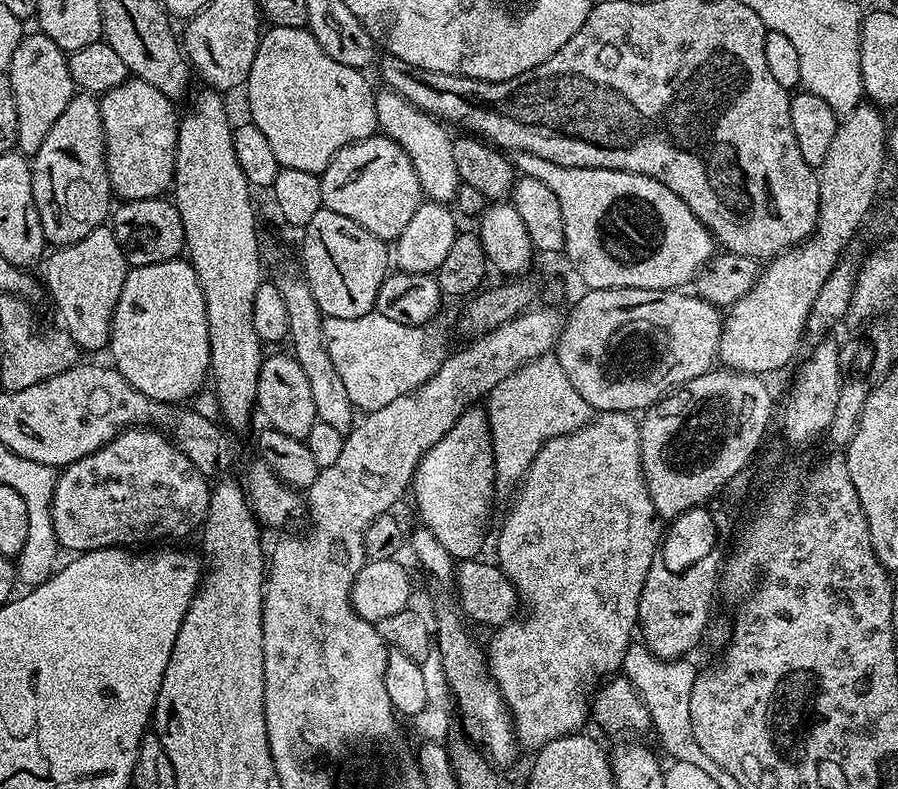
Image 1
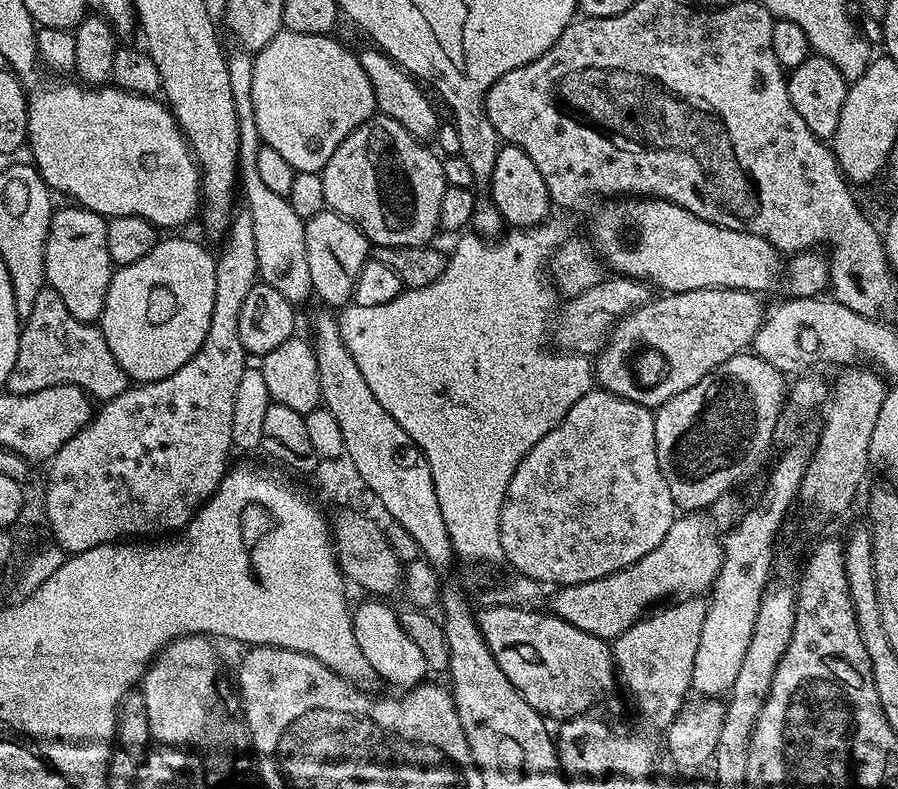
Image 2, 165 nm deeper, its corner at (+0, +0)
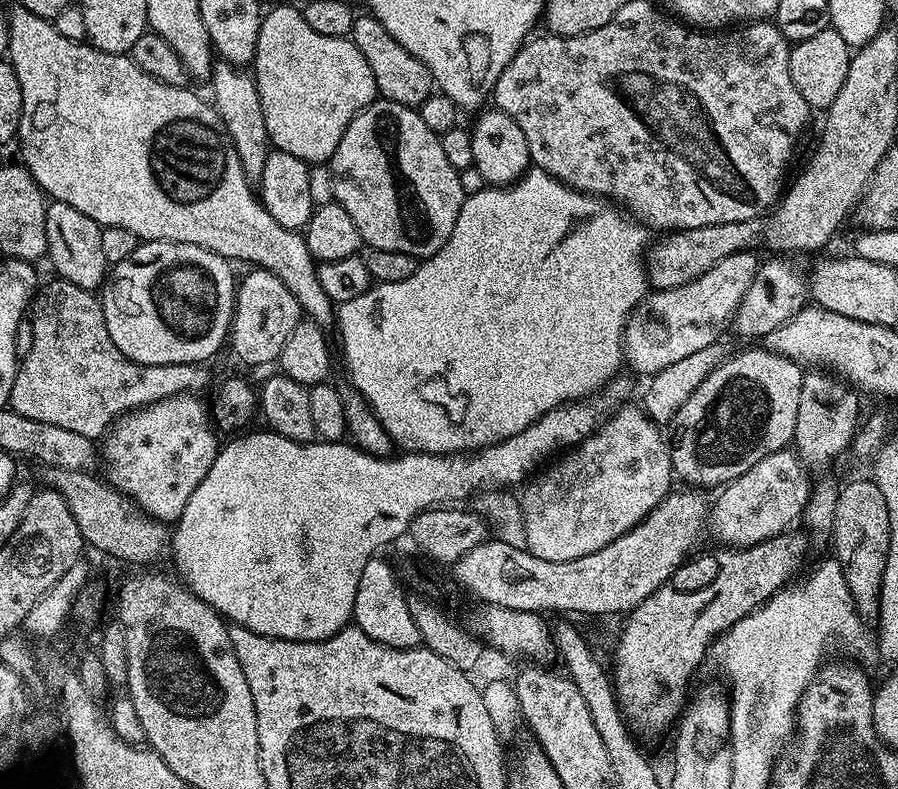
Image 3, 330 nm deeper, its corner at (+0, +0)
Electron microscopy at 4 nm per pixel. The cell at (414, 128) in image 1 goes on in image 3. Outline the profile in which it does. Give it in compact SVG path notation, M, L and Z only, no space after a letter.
M371 14L363 15L357 15L353 19L350 39L358 46L358 50L362 50L366 62L370 62L370 74L374 74L376 79L377 93L385 100L409 106L419 106L426 102L426 98L434 91L430 70L426 70L426 66L421 60L414 58L410 50L406 50L394 38L390 38L390 30L386 30L382 22L378 22Z

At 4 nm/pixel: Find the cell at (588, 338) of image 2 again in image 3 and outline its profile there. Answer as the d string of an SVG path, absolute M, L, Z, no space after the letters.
M751 251L735 252L730 254L730 258L722 258L718 266L710 266L702 278L690 282L686 286L677 288L661 288L653 291L645 299L644 303L636 309L628 318L628 325L624 327L624 360L643 378L651 378L666 366L673 362L679 362L681 358L686 358L689 354L694 354L697 350L703 350L705 346L717 343L724 332L724 327L729 327L730 321L742 302L743 295L750 289L755 280L758 269L758 261L752 257Z

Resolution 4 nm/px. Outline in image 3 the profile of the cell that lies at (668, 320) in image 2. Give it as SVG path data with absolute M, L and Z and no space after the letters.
M788 256L770 258L757 269L754 282L750 289L743 295L742 302L732 319L733 327L744 336L754 337L756 340L763 338L771 330L776 330L789 321L794 314L807 305L810 293L805 273L791 261Z

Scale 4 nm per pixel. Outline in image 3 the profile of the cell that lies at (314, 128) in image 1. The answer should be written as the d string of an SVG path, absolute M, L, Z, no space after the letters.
M280 4L263 13L254 68L269 145L277 152L302 158L309 166L324 166L331 161L334 150L338 150L338 142L342 142L342 134L346 134L346 126L350 126L353 118L378 96L376 79L370 74L370 62L366 62L362 50L343 36L318 34L318 30L313 30L310 22L306 22L303 11L288 4Z

